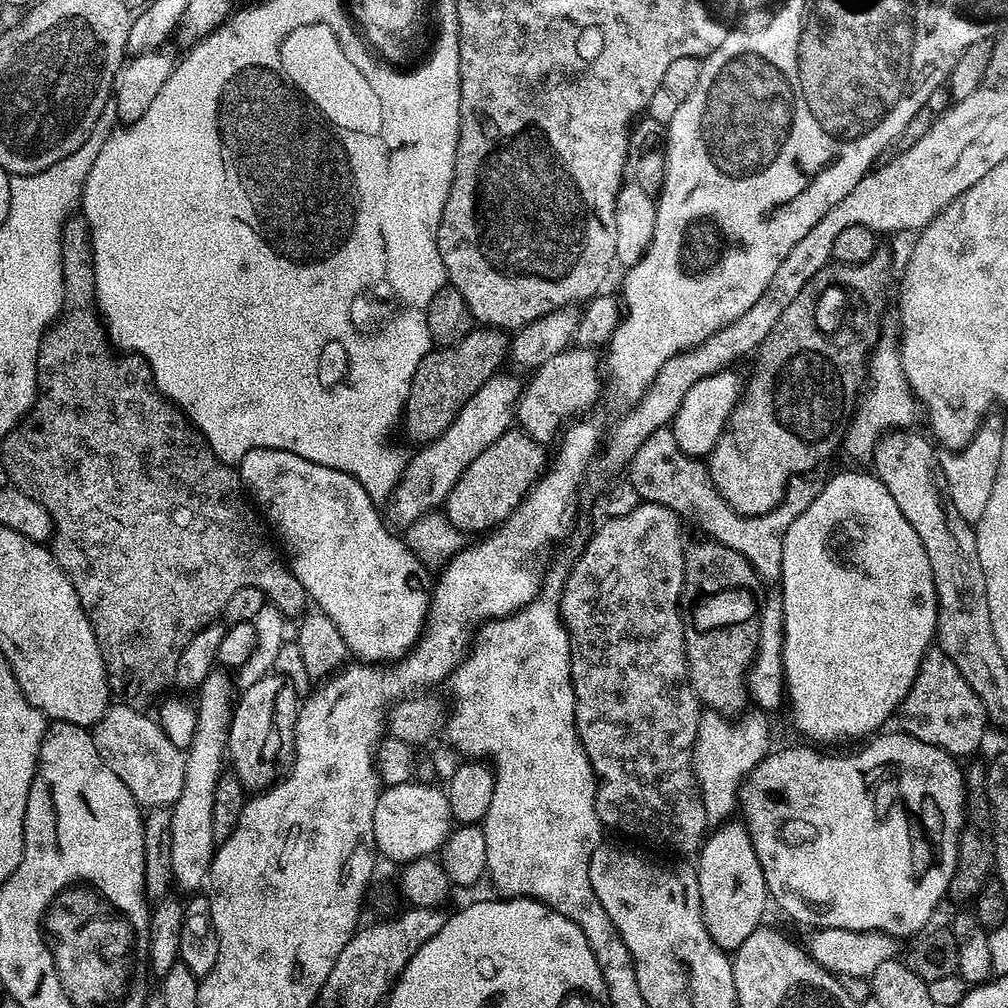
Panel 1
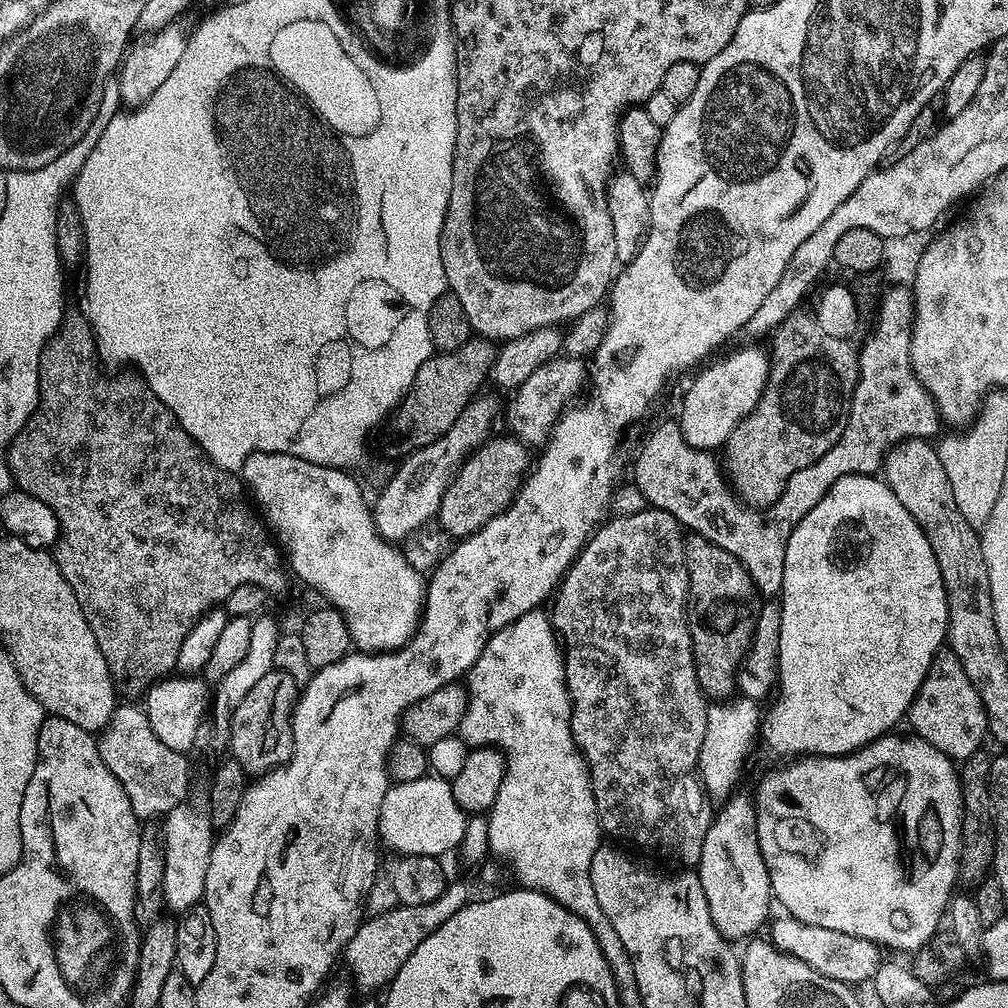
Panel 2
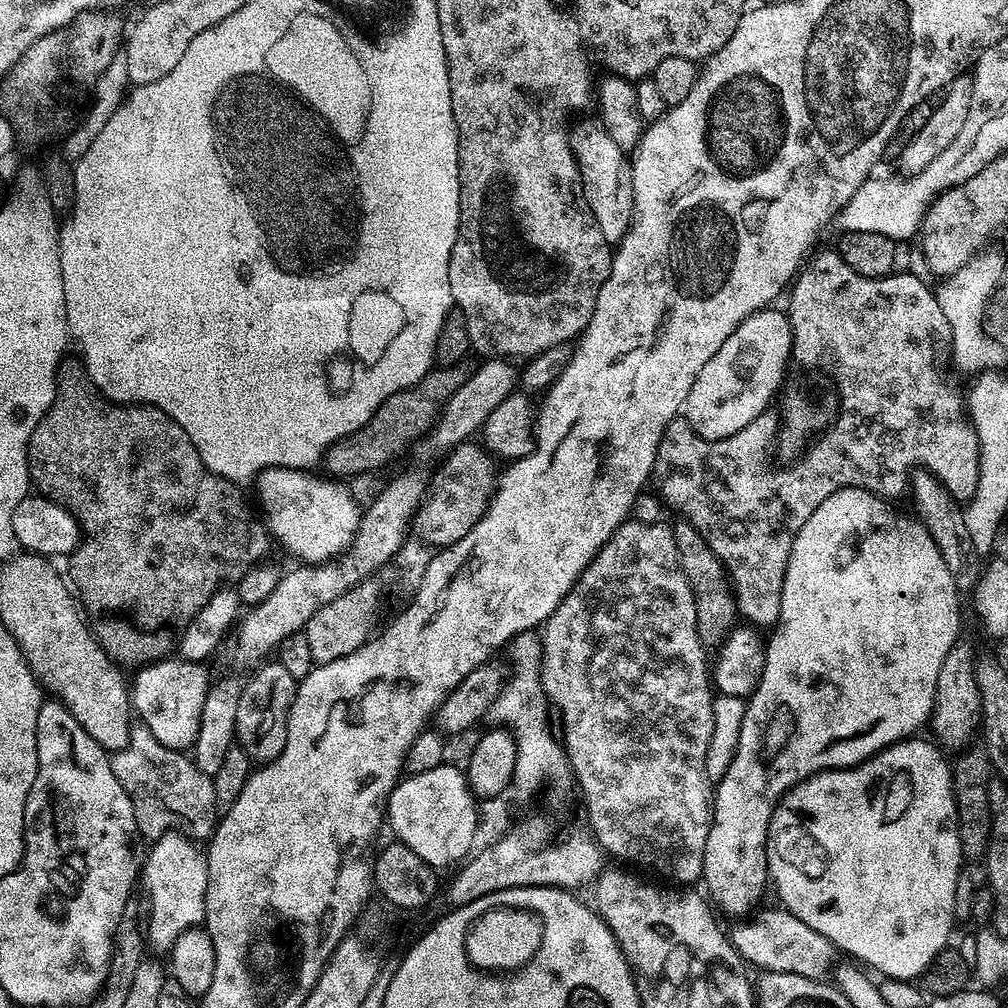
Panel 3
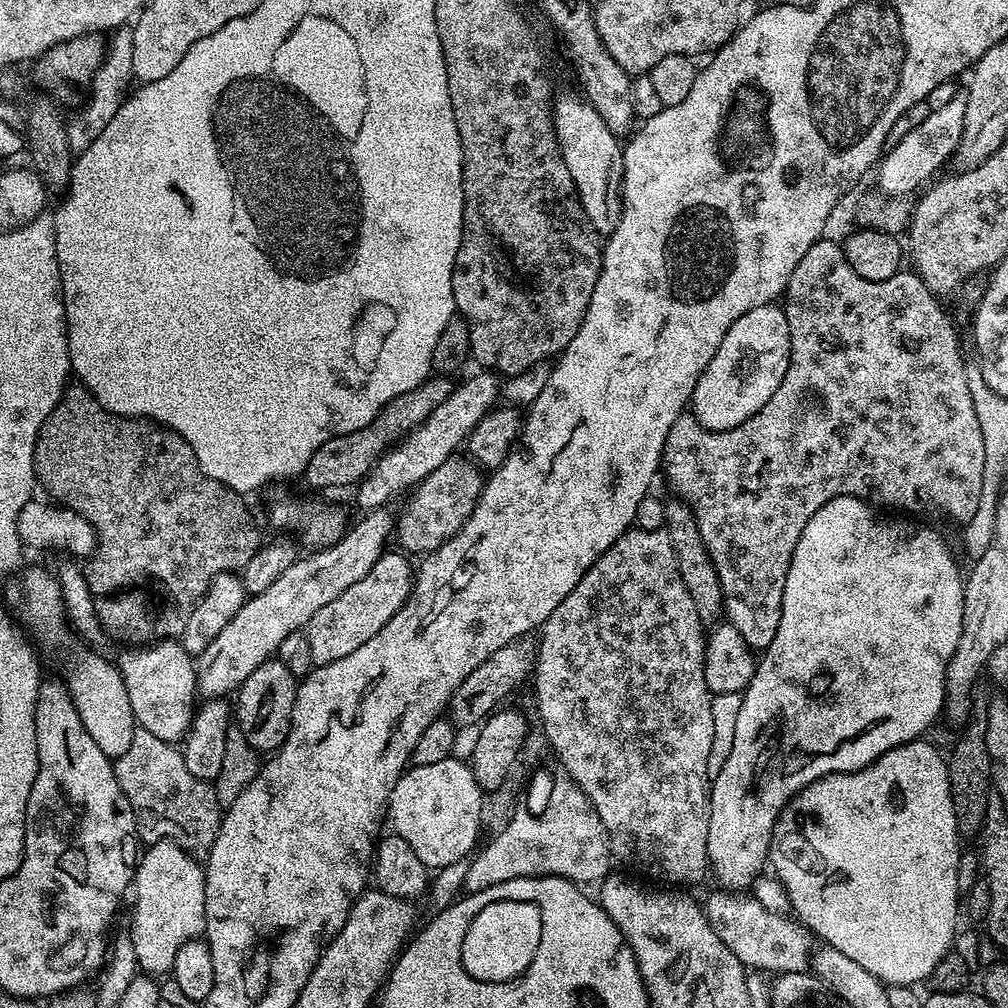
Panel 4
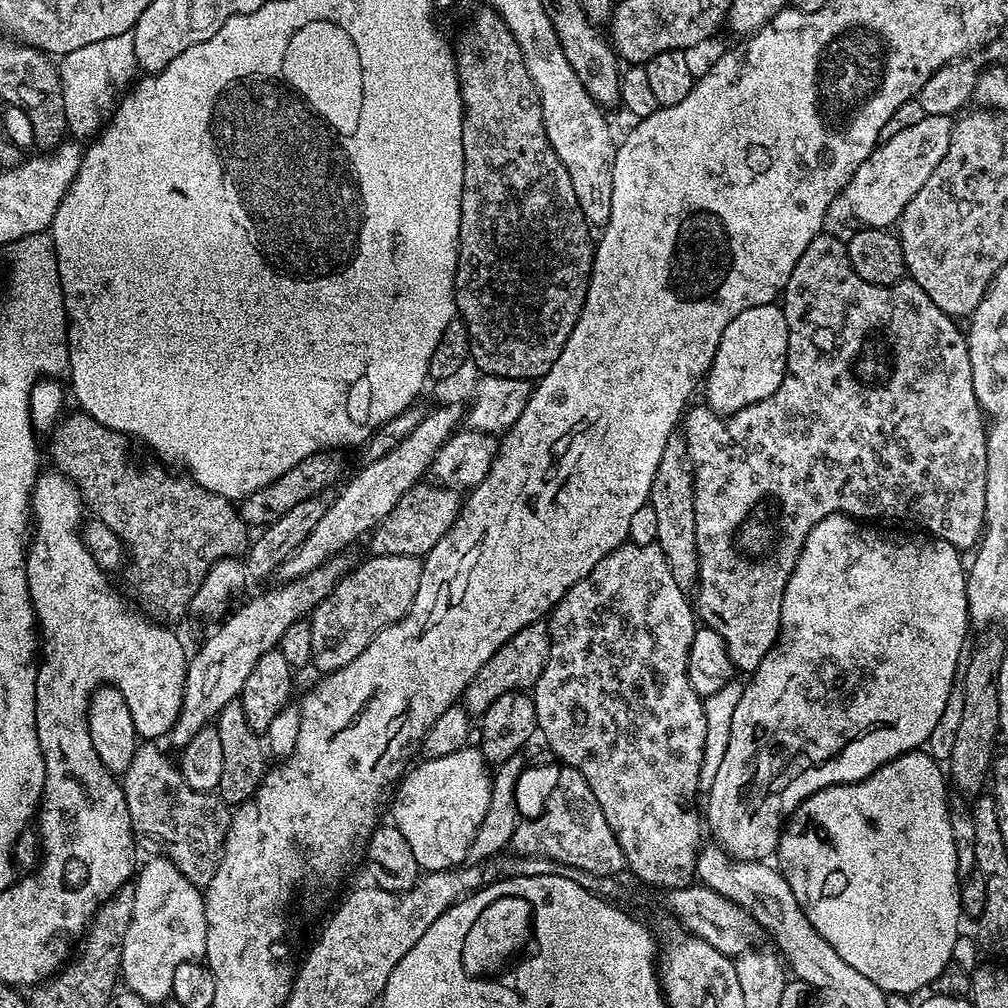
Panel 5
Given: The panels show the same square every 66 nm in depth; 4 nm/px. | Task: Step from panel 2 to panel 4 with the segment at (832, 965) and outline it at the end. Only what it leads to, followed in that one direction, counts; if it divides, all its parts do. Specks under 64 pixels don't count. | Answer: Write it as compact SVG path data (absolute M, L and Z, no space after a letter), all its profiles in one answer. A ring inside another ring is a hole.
M715 891L709 894L708 901L703 901L704 913L718 938L726 942L728 949L740 959L745 969L759 970L765 974L809 971L814 955L814 940L803 924L787 915L766 910L755 895L746 894L742 900L731 900L727 891Z

